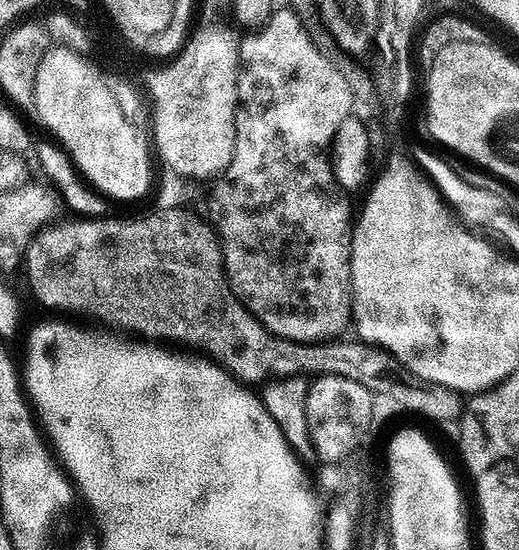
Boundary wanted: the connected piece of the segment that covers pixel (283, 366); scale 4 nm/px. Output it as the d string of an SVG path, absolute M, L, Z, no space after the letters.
M159 213L159 216L143 217L108 217L101 216L99 219L72 219L69 225L55 224L53 227L41 230L26 246L26 254L28 253L28 285L32 288L32 293L41 301L42 304L52 309L76 309L84 310L88 313L94 313L103 317L105 322L110 322L115 318L118 321L124 321L125 324L136 325L139 329L168 329L172 336L186 337L190 341L200 341L200 344L207 345L220 357L220 360L228 362L232 366L232 376L238 381L245 383L253 383L252 381L265 382L271 375L323 375L332 374L334 376L342 376L343 379L352 379L356 383L362 384L363 387L369 389L373 395L381 393L384 397L389 397L396 405L401 405L404 409L409 409L412 413L417 413L420 417L425 417L428 421L452 421L459 422L462 416L462 397L456 390L446 387L445 385L435 385L429 381L421 381L419 377L405 369L394 354L387 353L386 350L380 349L376 345L370 345L366 341L359 339L351 339L352 341L344 341L345 339L333 339L331 341L321 341L319 343L305 343L303 341L291 341L285 337L275 337L269 329L260 323L260 320L251 313L246 306L238 300L234 295L234 291L228 286L228 278L224 276L224 256L222 252L217 252L216 242L212 241L212 235L208 229L201 225L196 218L185 216L184 213Z

